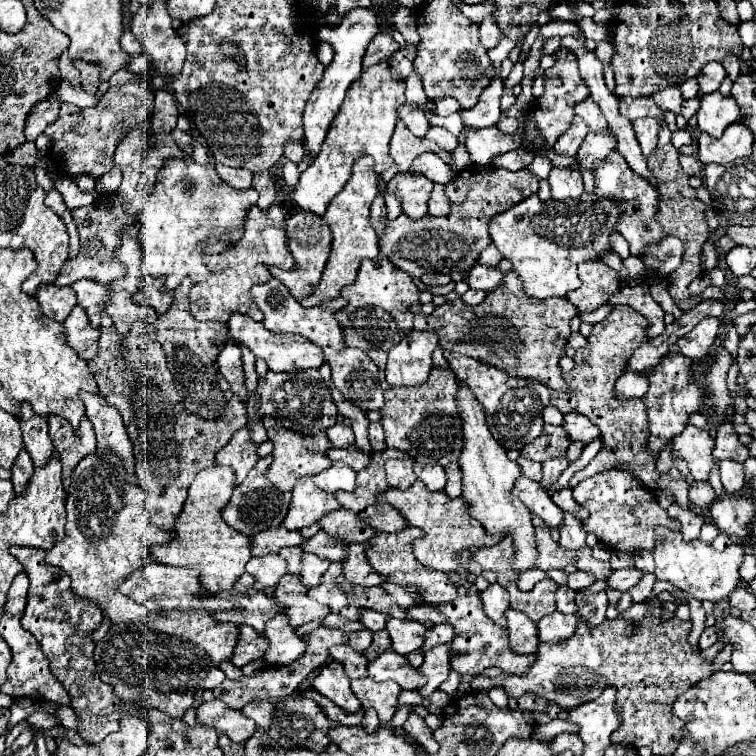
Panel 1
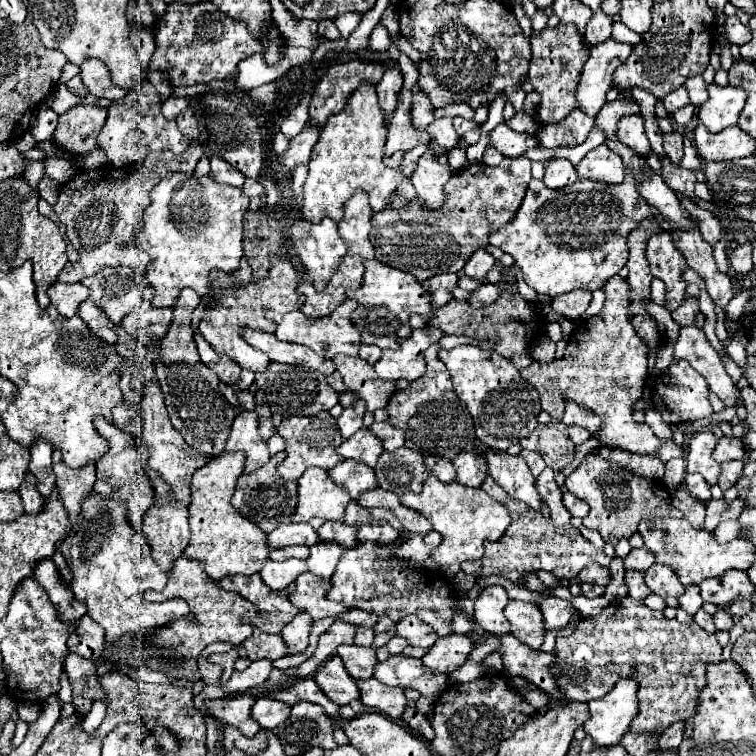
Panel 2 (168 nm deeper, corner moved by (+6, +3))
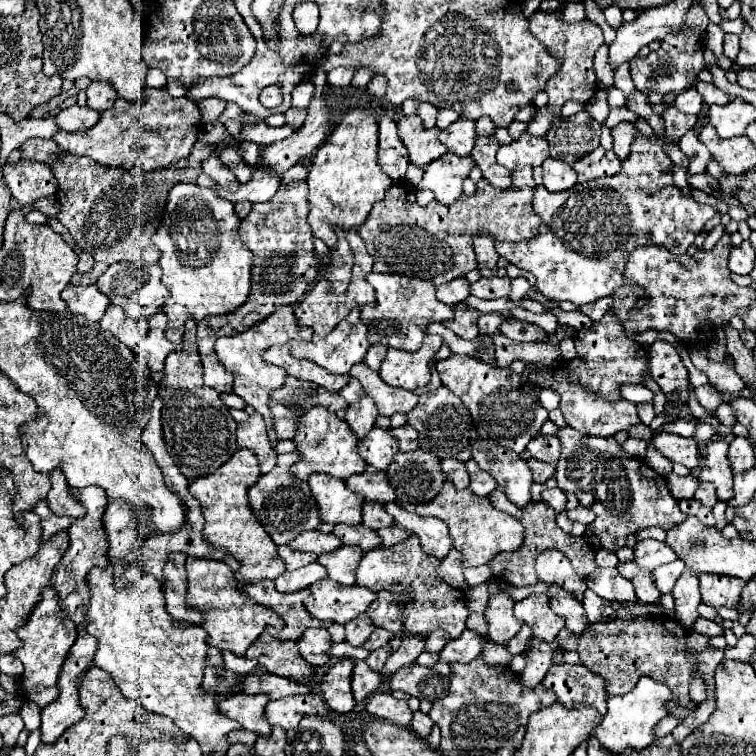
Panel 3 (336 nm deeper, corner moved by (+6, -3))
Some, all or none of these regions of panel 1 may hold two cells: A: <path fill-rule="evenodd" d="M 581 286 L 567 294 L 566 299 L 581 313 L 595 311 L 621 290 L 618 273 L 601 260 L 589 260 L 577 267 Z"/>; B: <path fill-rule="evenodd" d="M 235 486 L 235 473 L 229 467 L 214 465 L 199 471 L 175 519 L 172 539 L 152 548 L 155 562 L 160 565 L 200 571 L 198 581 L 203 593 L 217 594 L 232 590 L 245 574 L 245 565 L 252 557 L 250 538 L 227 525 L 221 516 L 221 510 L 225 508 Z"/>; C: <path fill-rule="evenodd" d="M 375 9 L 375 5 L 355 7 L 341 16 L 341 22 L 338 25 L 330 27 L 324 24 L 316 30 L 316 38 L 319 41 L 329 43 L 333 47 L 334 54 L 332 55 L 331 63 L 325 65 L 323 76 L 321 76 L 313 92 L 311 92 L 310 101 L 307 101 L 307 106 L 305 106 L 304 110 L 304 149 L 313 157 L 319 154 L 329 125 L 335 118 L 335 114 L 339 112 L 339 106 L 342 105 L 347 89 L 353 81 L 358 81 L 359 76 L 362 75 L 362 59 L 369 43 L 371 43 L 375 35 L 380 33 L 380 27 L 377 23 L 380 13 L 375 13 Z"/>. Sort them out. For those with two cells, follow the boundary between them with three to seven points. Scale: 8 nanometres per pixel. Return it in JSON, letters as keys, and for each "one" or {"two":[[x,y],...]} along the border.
{"A":"one","B":"one","C":"one"}

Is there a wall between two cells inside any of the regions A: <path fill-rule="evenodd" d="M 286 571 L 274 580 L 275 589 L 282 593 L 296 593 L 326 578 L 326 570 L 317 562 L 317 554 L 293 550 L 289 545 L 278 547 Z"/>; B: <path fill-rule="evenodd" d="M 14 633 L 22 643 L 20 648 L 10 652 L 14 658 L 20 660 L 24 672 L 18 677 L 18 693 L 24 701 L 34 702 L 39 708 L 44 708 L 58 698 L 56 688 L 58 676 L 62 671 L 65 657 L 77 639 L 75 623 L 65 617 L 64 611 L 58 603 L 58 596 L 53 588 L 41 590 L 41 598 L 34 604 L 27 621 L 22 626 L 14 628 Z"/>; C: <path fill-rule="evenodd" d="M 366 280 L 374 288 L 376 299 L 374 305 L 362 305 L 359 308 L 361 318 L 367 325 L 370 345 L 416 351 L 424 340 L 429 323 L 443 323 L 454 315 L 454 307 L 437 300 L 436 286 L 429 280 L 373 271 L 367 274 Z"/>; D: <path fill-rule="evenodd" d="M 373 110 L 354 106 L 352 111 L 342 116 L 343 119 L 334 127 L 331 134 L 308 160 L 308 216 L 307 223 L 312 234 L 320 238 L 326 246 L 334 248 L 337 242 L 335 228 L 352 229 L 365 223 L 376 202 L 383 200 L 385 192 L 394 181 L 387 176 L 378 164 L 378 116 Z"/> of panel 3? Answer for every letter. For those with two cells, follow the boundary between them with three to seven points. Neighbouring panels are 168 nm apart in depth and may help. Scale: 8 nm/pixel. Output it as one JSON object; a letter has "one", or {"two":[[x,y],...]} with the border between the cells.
{"A":{"two":[[315,561],[300,567],[286,571]]},"B":"one","C":"one","D":"one"}

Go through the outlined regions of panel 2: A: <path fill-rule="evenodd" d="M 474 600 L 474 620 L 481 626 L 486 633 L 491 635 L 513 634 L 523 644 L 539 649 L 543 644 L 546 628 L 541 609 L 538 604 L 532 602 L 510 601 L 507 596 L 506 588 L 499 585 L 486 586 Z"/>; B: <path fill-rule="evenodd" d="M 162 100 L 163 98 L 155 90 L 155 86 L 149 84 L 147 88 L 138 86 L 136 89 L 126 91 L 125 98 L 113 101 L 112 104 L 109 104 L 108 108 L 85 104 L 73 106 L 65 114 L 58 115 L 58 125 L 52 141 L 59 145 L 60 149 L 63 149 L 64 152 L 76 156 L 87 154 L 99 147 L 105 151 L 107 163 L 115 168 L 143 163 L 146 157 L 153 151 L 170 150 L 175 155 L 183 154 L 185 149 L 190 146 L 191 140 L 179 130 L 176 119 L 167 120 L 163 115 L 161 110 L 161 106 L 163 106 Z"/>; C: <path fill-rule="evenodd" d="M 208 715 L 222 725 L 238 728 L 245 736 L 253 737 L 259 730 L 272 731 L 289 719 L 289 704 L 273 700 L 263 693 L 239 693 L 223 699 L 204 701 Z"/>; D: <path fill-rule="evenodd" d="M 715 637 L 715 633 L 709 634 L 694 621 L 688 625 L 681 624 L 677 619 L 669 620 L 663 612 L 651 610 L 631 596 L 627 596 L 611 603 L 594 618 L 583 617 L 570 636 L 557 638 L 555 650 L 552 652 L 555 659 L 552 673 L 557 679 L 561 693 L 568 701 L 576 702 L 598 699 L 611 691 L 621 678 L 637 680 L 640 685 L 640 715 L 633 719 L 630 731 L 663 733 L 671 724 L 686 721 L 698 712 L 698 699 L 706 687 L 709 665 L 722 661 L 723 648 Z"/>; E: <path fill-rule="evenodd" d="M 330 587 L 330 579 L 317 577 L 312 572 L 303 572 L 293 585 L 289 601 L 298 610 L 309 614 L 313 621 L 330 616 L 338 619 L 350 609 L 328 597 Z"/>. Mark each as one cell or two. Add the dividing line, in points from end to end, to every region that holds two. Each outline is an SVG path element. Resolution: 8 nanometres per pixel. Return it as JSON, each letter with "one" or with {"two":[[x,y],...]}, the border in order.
{"A":{"two":[[509,600],[504,607],[503,613],[508,620],[510,633]]},"B":{"two":[[106,108],[106,118],[96,137],[96,144],[98,146]]},"C":{"two":[[257,695],[250,707],[250,715],[259,724],[261,729]]},"D":"one","E":"one"}

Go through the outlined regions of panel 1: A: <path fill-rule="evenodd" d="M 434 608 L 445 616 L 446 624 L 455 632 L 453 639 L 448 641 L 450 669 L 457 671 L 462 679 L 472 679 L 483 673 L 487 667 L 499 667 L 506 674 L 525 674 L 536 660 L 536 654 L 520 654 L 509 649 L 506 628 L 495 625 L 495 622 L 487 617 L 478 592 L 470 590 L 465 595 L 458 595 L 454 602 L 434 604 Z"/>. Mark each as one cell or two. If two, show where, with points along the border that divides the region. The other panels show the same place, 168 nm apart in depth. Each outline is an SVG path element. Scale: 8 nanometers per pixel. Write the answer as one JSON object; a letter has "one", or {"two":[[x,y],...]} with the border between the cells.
{"A":"one"}

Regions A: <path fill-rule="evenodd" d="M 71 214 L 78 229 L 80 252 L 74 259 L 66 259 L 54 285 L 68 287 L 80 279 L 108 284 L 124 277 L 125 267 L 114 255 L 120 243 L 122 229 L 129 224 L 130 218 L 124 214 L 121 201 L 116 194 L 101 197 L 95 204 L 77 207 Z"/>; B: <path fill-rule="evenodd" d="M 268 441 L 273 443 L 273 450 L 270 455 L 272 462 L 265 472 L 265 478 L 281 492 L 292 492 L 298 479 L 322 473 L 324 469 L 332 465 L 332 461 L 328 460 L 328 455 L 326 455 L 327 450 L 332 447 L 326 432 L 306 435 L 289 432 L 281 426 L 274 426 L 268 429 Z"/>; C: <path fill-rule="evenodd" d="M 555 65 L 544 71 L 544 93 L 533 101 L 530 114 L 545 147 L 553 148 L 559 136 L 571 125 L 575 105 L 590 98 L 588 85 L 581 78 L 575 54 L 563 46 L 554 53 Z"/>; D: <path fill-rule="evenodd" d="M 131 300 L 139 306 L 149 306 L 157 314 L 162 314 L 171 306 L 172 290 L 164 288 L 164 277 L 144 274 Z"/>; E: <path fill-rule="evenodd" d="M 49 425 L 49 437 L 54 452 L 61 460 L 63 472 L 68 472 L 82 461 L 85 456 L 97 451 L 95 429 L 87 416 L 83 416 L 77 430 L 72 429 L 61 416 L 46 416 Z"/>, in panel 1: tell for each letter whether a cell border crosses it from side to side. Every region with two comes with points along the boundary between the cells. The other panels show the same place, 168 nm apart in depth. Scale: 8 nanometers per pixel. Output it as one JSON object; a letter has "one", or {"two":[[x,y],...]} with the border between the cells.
{"A":"one","B":"one","C":"one","D":"one","E":"one"}

